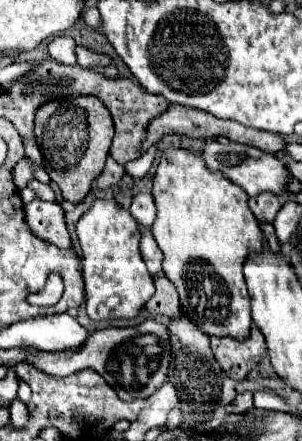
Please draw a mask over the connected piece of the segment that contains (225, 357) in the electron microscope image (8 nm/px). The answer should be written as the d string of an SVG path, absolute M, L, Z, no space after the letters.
M252 327L252 333L246 341L210 337L210 343L212 343L214 357L220 363L222 371L236 381L246 379L250 369L258 365L266 353L264 335L256 327Z

